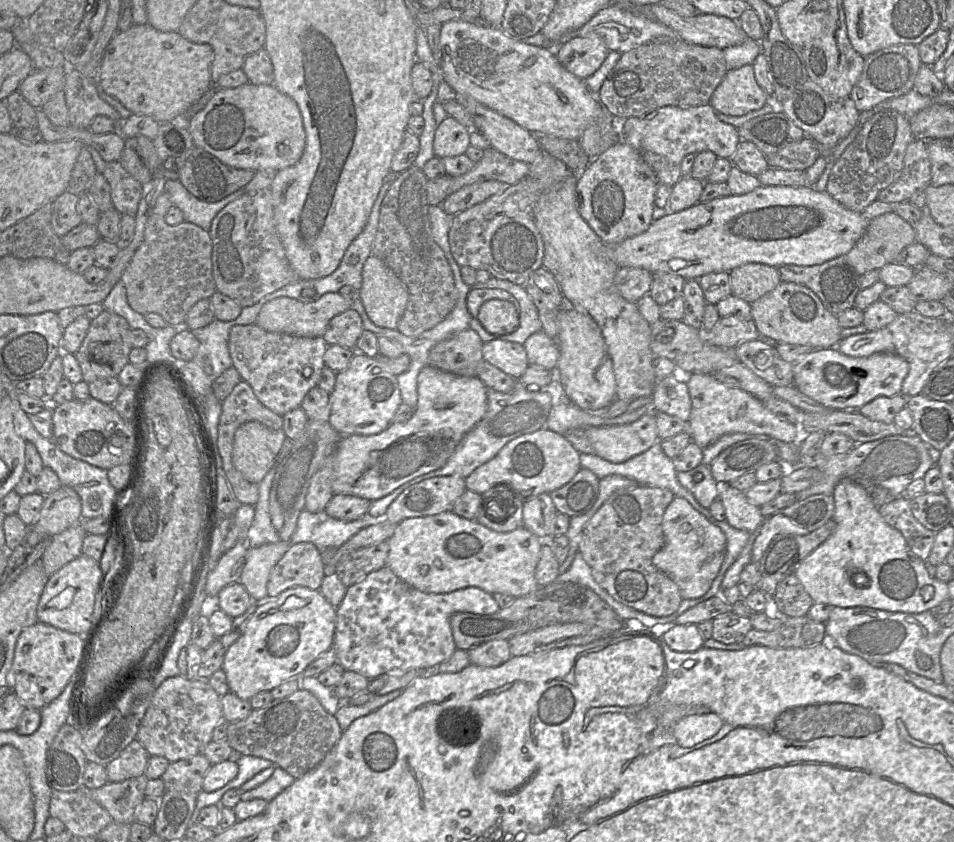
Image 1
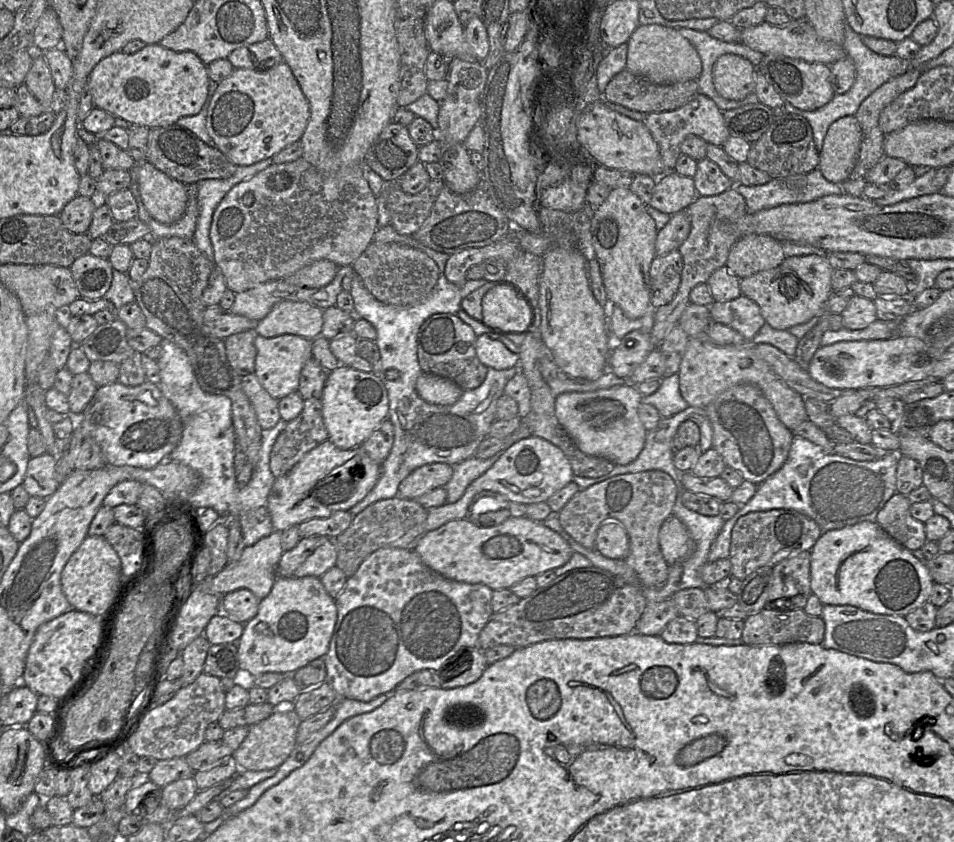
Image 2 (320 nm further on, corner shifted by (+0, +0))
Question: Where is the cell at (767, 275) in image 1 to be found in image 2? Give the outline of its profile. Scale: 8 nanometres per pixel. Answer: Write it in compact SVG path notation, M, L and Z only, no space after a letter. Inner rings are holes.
M767 235L740 238L731 248L726 267L739 279L779 266L785 259L782 243Z

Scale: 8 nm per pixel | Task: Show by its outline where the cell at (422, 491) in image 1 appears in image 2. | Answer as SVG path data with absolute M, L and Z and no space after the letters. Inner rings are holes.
M446 463L423 465L410 473L399 485L399 498L414 500L423 494L444 487L453 475L453 466Z

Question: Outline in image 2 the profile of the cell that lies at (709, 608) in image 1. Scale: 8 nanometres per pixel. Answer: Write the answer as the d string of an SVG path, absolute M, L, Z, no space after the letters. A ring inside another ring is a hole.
M671 599L660 603L648 603L634 632L647 636L659 636L666 625L678 616L679 612Z

